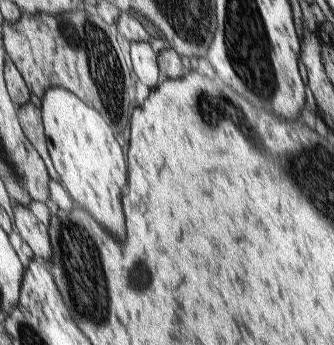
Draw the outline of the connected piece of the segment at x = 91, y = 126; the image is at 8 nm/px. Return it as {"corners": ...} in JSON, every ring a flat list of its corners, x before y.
{"corners":[[51,87,42,96,42,122,47,139,47,150,57,170,61,184,70,194,76,206,81,206,97,222,115,234,115,238,125,238,125,210,121,210,123,189,127,186,127,142,119,136,119,126,107,122,97,110,85,104,78,96,63,87]]}

